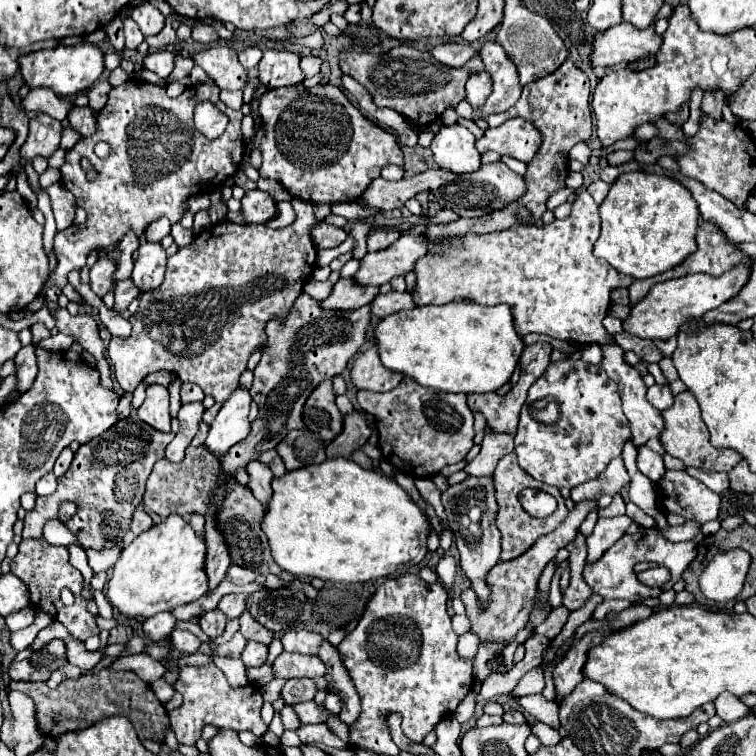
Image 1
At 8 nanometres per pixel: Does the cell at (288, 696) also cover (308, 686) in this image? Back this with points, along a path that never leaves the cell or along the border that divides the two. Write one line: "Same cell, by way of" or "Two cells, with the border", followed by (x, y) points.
Same cell, by way of (292, 699)

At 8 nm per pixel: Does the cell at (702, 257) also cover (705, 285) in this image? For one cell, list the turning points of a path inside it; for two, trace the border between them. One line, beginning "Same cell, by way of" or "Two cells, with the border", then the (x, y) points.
Two cells, with the border (631, 305), (638, 304), (653, 286), (673, 278), (682, 278), (683, 276), (696, 273), (719, 277), (736, 267), (750, 267)

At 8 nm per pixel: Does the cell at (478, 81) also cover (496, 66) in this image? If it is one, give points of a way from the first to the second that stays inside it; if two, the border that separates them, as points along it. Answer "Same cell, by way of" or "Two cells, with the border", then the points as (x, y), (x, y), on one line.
Two cells, with the border (474, 107), (482, 105), (492, 90), (490, 74), (484, 71)

